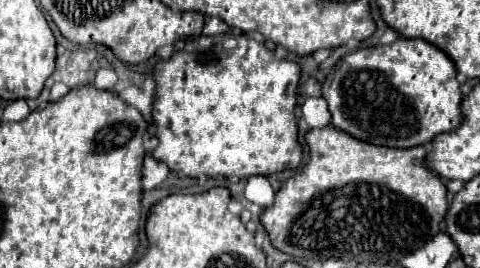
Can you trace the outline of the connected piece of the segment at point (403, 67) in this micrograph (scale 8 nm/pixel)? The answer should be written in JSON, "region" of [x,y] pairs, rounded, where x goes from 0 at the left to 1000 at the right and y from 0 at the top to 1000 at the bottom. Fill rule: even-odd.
{"region":[[[829,142],[821,164],[750,179],[708,216],[671,313],[671,358],[692,418],[692,470],[704,485],[788,545],[863,552],[900,530],[917,493],[958,470],[958,373],[967,373],[967,351],[950,276],[950,239],[896,157],[875,142]]]}

